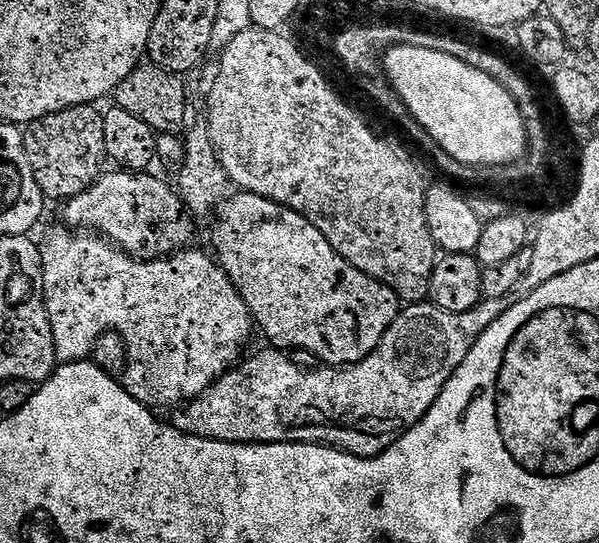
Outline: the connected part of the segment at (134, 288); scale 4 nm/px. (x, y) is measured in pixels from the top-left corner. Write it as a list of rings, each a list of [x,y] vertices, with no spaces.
[[[92,234],[87,240],[71,240],[67,244],[67,361],[85,360],[92,354],[95,343],[102,338],[106,332],[119,332],[119,340],[123,343],[123,352],[127,355],[127,365],[123,368],[121,383],[123,389],[137,402],[147,405],[152,410],[167,408],[170,404],[182,405],[188,400],[195,399],[207,387],[214,384],[224,372],[229,371],[234,365],[240,363],[244,355],[243,347],[247,339],[253,333],[253,321],[251,312],[245,306],[241,294],[233,286],[233,282],[225,274],[225,270],[219,265],[214,255],[203,252],[187,252],[188,250],[176,250],[169,256],[160,256],[158,260],[136,260],[135,257],[127,255],[121,248]]]

